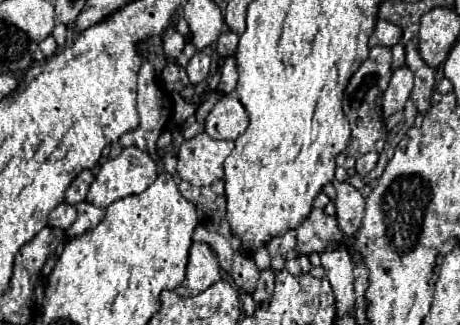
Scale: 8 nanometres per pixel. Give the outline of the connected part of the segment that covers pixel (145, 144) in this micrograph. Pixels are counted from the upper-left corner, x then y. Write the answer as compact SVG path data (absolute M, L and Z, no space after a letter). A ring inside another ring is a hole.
M143 63L139 69L139 81L137 81L137 113L139 113L139 125L137 129L125 133L115 143L115 149L123 149L129 145L139 147L141 151L155 153L155 141L161 135L165 123L167 123L167 111L165 111L165 99L159 91L161 85L155 79L151 63Z

